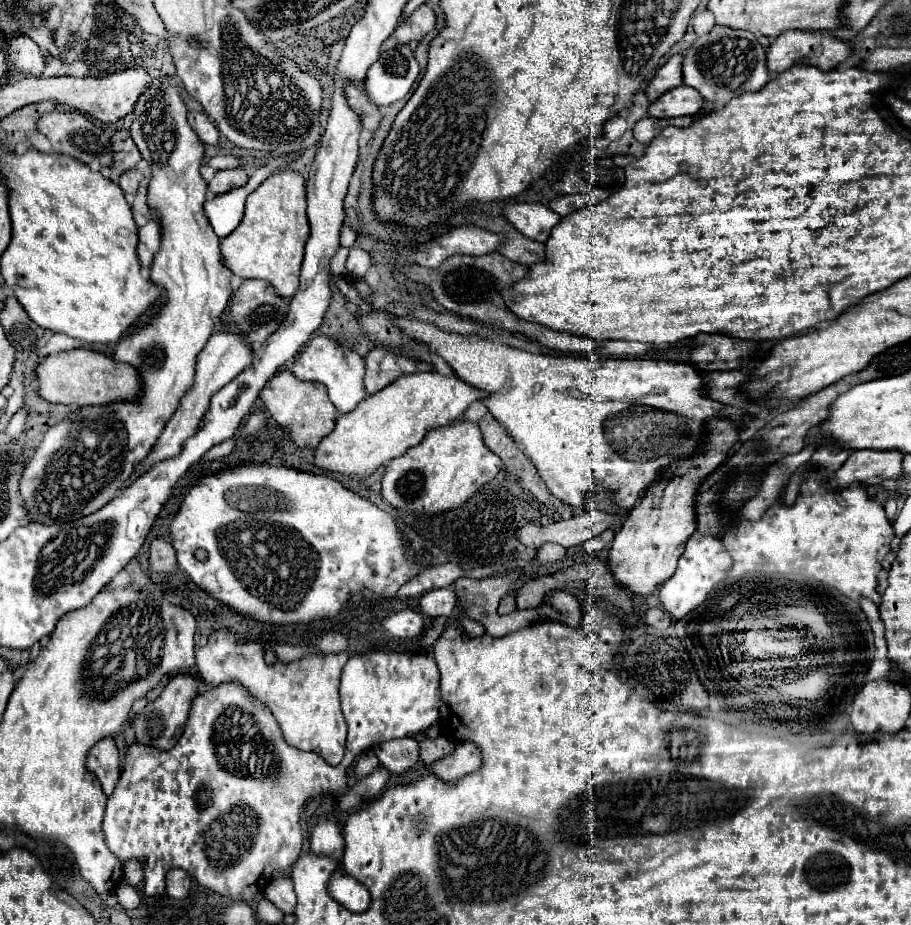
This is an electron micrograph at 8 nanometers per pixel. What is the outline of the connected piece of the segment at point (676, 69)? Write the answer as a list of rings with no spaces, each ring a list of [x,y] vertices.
[[[674,54],[650,80],[650,86],[646,88],[646,94],[650,102],[660,98],[664,92],[676,88],[682,84],[682,54]]]

